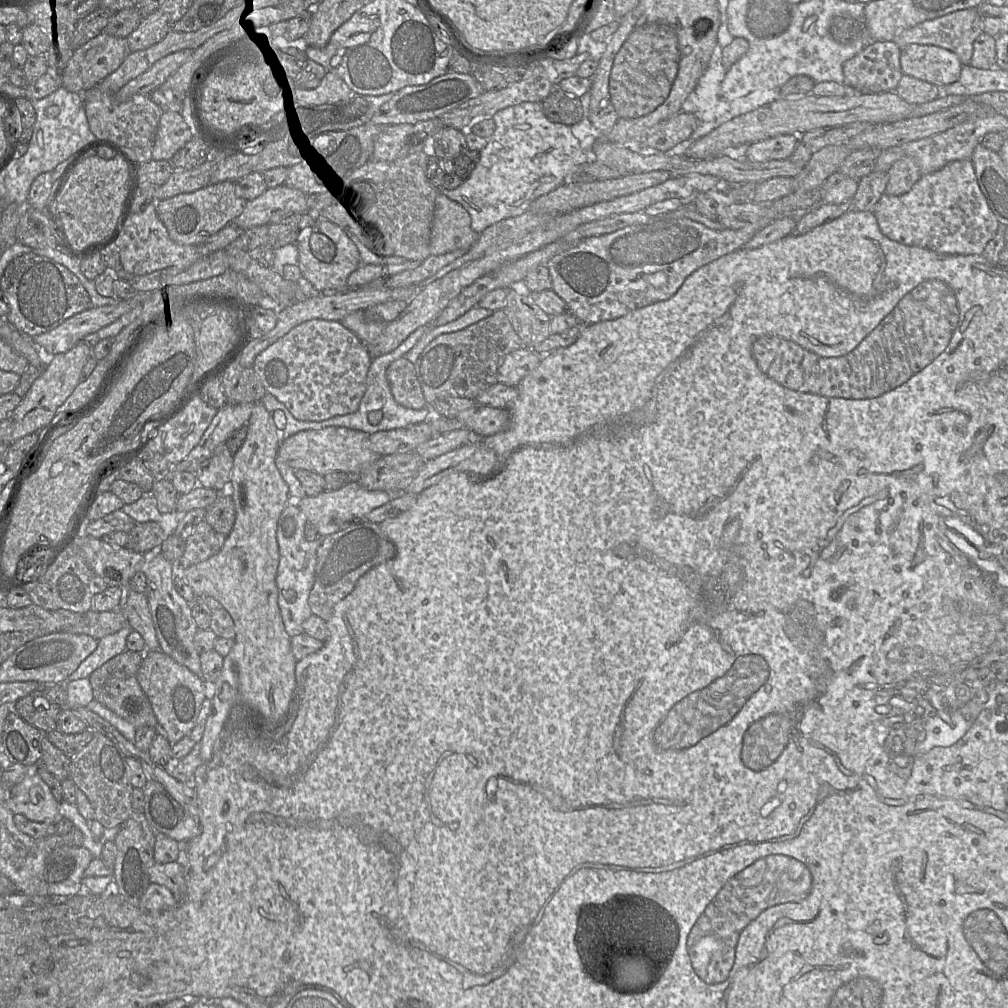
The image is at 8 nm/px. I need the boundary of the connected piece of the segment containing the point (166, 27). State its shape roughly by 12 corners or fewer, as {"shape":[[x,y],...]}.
{"shape":[[160,9],[128,38],[131,52],[145,50],[170,33],[171,16]]}

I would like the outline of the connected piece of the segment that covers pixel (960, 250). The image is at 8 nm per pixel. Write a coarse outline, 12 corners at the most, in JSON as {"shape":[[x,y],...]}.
{"shape":[[971,159],[874,207],[889,239],[981,255],[999,227]]}

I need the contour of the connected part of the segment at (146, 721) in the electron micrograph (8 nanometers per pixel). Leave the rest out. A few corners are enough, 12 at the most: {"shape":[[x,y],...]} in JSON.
{"shape":[[125,650],[90,676],[95,700],[136,728],[158,725]]}

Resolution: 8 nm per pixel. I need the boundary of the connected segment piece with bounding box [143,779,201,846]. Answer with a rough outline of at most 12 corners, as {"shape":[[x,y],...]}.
{"shape":[[148,780],[144,814],[154,832],[182,846],[201,834],[160,782]]}

